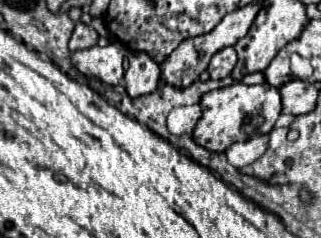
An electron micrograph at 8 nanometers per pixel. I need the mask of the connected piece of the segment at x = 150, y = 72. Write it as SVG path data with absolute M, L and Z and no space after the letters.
M129 52L125 88L131 98L155 92L161 86L161 66L145 52Z

